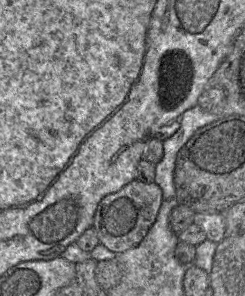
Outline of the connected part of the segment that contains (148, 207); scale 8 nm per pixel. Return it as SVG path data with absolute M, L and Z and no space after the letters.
M136 179L119 191L106 195L96 208L92 225L99 243L116 254L137 246L155 222L163 200L162 190L154 181L144 183Z

